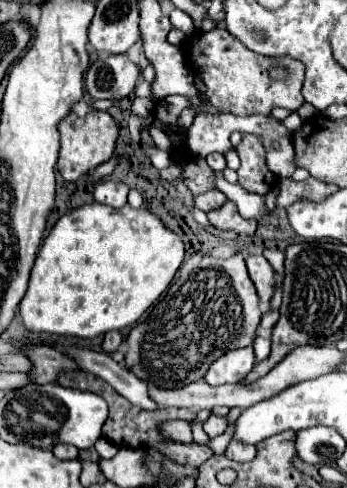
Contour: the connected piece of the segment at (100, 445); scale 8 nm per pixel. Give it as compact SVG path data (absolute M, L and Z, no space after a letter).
M101 437L99 441L95 443L95 449L97 449L100 459L111 459L119 451L119 448L113 445L109 439L105 439L105 437Z

